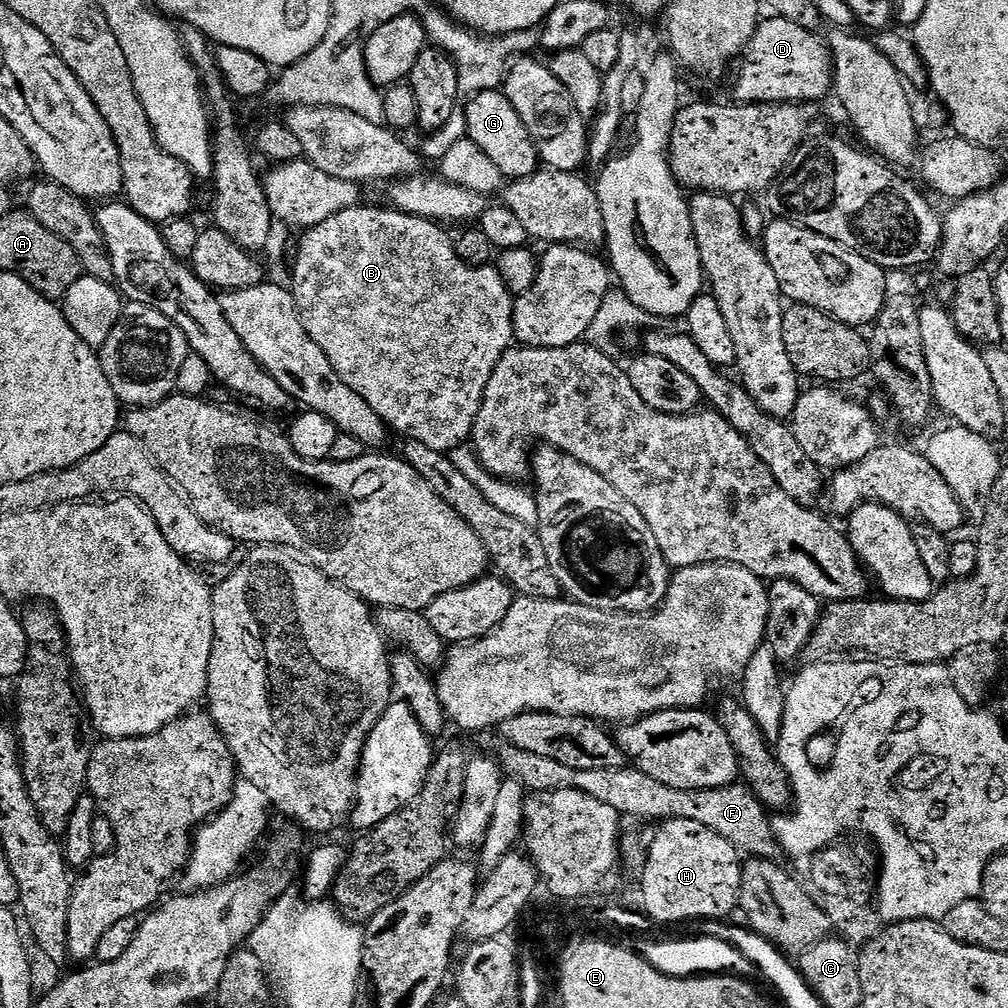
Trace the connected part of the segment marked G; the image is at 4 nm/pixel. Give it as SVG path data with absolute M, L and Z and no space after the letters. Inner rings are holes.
M503 91L478 93L467 101L466 106L464 124L468 127L467 139L472 140L478 150L483 150L509 181L521 180L537 172L541 167L540 155L530 138L530 130L526 130L526 122L518 118L518 110L514 110Z

